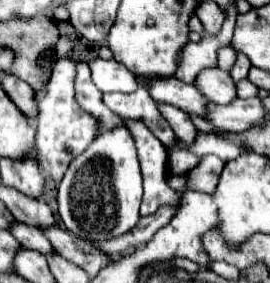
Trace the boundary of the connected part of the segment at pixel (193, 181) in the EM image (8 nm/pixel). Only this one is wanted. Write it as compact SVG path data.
M203 156L201 162L191 168L189 172L185 172L185 188L179 194L179 198L187 192L187 190L203 190L203 192L213 192L215 186L219 184L219 174L223 172L223 162L215 156Z

